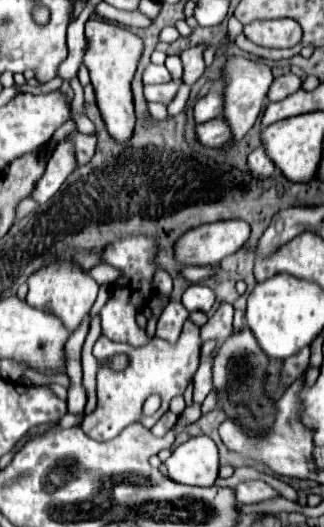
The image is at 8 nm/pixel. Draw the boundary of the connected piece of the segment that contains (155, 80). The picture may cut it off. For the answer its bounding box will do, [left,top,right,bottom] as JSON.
[144,64,172,84]

